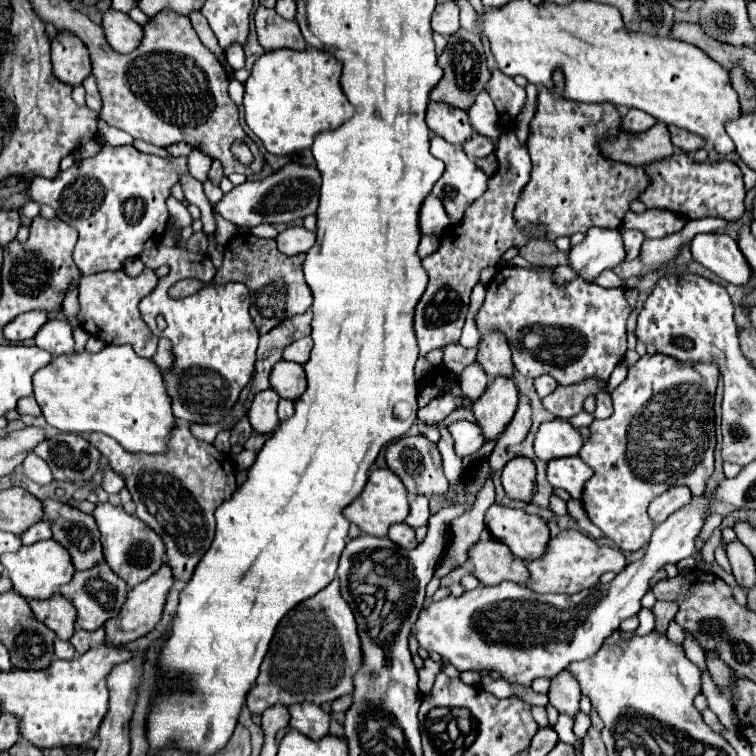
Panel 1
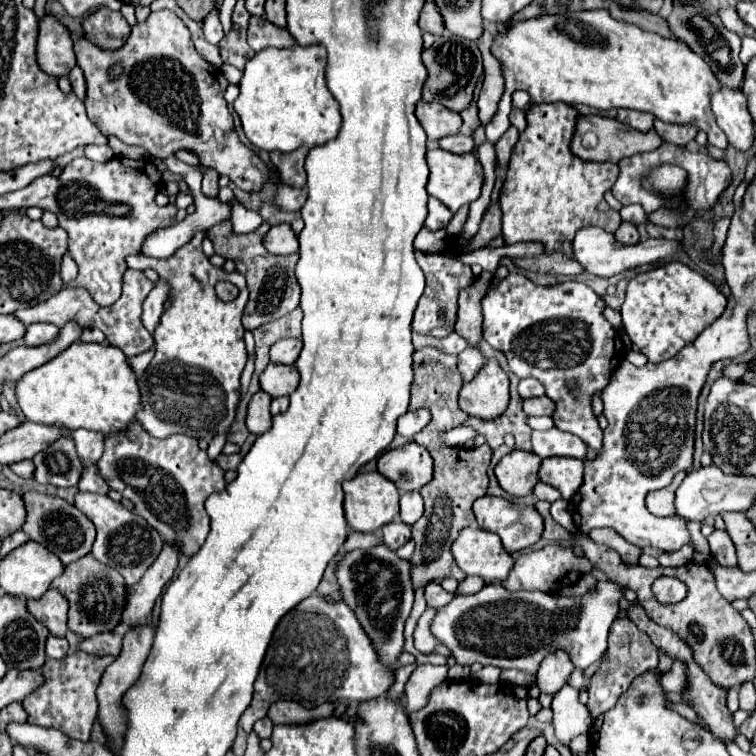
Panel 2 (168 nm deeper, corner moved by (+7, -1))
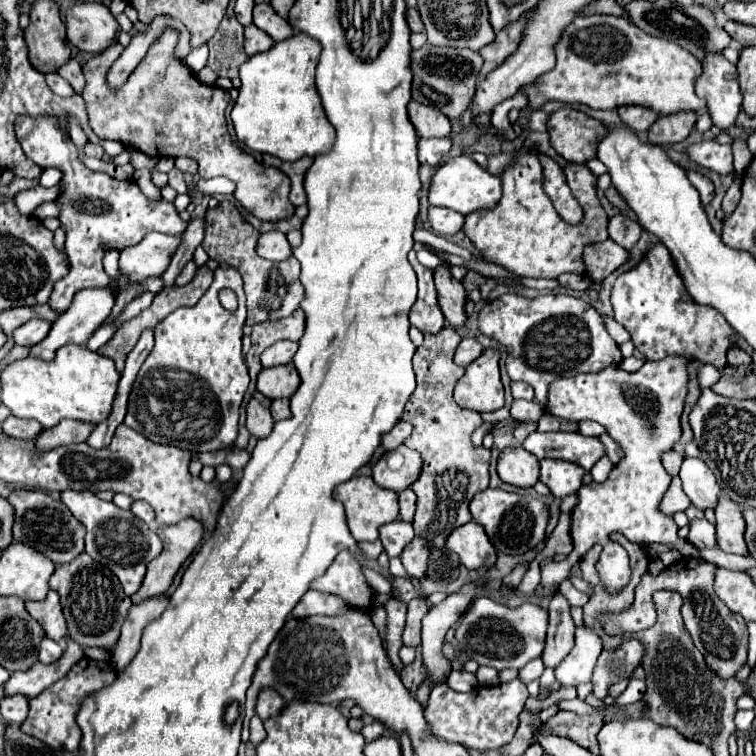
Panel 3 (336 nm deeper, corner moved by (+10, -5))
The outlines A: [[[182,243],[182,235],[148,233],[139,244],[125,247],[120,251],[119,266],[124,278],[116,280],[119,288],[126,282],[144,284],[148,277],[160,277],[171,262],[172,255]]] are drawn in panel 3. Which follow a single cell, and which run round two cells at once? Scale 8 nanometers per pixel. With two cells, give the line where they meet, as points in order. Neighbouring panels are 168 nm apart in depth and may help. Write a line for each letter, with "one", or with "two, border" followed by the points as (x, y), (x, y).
A: one

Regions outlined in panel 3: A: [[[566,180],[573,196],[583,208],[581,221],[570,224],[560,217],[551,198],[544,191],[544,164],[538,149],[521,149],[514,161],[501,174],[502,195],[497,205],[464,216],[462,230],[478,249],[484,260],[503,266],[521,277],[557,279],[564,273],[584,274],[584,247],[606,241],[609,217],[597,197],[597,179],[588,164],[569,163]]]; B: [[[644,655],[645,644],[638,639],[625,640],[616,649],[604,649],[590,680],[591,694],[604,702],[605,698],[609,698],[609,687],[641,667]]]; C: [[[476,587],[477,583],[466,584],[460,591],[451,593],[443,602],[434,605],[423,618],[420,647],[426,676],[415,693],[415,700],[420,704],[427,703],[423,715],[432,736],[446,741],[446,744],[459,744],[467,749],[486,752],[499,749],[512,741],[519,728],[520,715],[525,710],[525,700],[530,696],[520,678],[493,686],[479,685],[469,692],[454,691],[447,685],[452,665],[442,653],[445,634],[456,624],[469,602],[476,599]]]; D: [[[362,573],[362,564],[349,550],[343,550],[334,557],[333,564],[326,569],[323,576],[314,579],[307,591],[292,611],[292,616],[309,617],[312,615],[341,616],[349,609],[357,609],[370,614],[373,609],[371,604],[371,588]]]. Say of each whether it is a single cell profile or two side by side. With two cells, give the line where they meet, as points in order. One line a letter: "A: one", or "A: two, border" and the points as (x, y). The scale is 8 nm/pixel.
A: one
B: one
C: two, border (446, 682), (438, 684), (430, 691), (428, 702)
D: two, border (310, 590), (316, 589), (335, 593), (352, 607)

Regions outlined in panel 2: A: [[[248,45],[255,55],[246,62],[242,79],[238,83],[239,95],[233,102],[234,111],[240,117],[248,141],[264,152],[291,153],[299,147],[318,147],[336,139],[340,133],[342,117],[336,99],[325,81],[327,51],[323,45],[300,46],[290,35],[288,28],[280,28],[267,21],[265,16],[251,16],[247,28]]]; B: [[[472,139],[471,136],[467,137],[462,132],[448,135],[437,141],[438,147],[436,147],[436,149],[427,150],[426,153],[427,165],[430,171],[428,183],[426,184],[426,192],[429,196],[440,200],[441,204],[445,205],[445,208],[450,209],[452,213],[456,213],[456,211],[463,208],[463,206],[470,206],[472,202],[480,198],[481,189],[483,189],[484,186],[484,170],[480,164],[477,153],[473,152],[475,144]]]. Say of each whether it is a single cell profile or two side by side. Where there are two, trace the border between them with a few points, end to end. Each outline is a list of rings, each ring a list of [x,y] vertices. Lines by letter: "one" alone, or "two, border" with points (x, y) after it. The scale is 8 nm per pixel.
A: two, border (296, 44), (287, 47), (267, 46), (255, 53)
B: two, border (437, 147), (456, 153), (472, 152)

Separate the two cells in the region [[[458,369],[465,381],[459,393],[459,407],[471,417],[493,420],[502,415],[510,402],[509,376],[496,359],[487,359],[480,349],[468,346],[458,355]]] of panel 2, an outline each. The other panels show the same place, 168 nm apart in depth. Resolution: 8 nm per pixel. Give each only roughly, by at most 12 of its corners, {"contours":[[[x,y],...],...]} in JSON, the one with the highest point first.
{"contours":[[[468,346],[458,355],[458,369],[471,381],[487,358],[477,347]],[[487,359],[464,382],[459,407],[493,420],[510,402],[509,376]]]}

